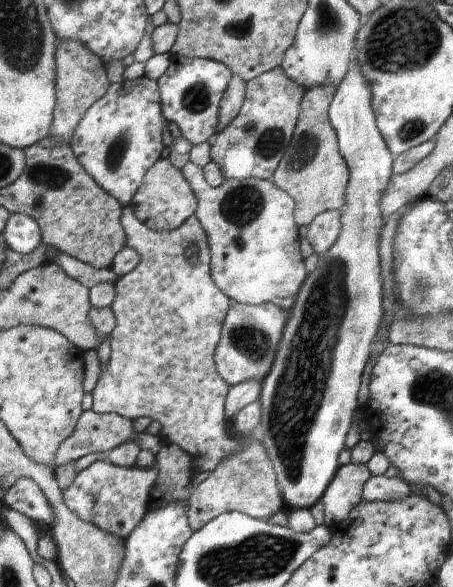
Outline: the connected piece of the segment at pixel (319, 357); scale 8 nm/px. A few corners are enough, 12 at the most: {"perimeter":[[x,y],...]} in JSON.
{"perimeter":[[358,63],[328,110],[338,239],[295,296],[259,434],[290,508],[339,471],[382,321],[392,156]]}

